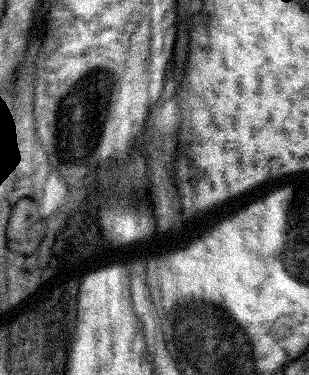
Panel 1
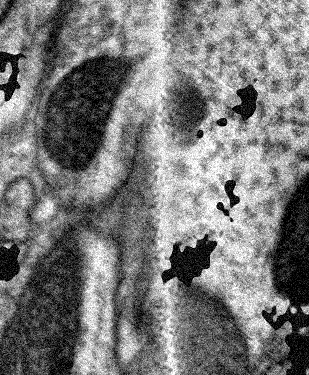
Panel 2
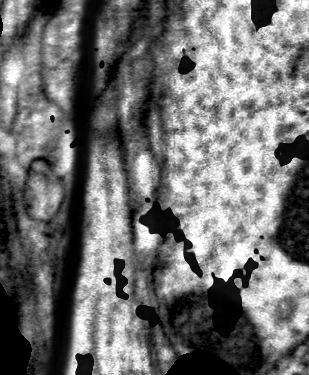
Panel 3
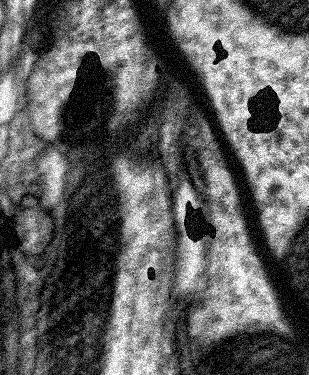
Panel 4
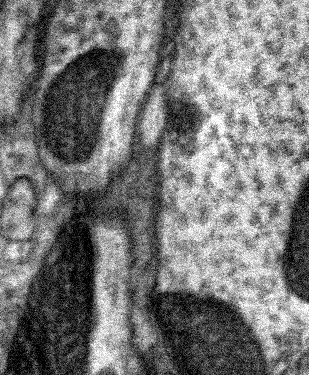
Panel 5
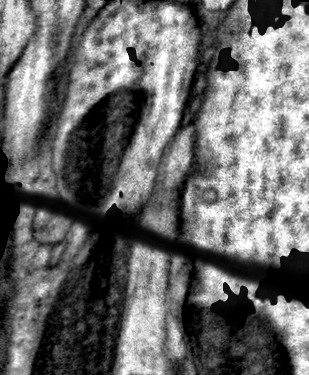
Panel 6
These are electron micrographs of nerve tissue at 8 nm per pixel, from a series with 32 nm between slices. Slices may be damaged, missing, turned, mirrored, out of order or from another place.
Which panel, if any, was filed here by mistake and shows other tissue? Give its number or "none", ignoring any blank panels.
none

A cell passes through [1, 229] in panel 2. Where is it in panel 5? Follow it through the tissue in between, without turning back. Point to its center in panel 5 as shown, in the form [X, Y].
[18, 217]

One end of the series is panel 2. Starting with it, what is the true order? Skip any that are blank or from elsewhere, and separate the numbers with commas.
2, 5, 6, 1, 3, 4

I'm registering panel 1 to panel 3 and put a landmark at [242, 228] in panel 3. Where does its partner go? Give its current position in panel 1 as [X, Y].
[243, 239]

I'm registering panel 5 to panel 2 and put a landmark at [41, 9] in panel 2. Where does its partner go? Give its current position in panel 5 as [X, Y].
[31, 7]

